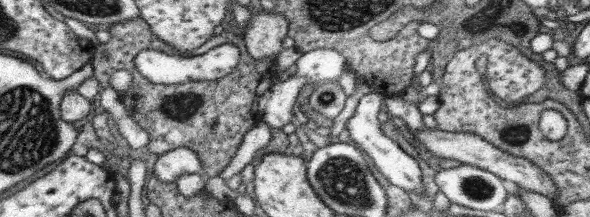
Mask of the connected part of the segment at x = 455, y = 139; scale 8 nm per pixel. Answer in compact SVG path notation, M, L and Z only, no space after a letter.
M423 128L422 130L409 129L417 139L419 144L423 144L426 150L431 152L441 160L456 160L461 164L477 165L477 167L489 171L507 184L512 183L521 189L527 189L540 193L548 197L549 201L555 201L556 189L555 184L551 182L551 178L539 170L537 165L533 165L531 161L525 158L515 157L511 154L505 153L504 150L486 141L484 137L471 132L450 132L437 128Z

